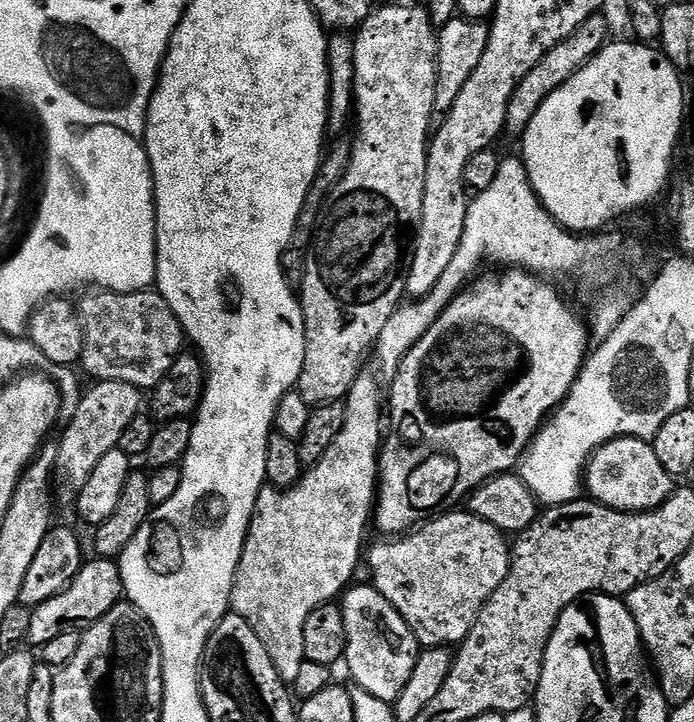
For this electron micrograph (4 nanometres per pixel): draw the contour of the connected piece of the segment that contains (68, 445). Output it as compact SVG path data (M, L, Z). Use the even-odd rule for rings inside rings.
M101 380L93 383L93 388L89 392L85 391L80 399L75 401L72 417L68 420L68 429L61 436L58 436L60 449L58 450L58 460L54 471L54 492L60 500L68 506L75 505L78 494L82 486L86 486L86 481L90 479L90 474L94 474L98 467L98 461L110 450L121 447L124 435L128 432L128 427L136 420L136 415L140 412L141 389L134 387L133 384L118 382L117 380Z

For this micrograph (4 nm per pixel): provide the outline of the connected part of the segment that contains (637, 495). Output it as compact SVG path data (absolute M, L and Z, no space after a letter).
M623 436L602 445L588 461L583 483L591 499L619 512L653 512L671 498L674 478L658 462L651 443L633 436Z

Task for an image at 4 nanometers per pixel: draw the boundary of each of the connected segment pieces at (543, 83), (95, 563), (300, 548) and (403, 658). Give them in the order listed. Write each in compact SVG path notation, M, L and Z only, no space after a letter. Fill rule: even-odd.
M600 14L590 17L573 36L554 46L554 50L550 50L550 54L546 54L546 58L542 58L542 62L538 62L538 66L534 66L534 70L530 70L526 78L522 78L522 82L510 98L507 123L509 129L513 128L516 134L523 133L524 129L530 126L542 102L546 102L546 98L550 98L550 94L554 94L558 86L565 84L576 71L584 67L601 48L609 43L608 24L602 17L603 15Z
M112 558L89 559L80 567L80 573L69 588L62 590L62 594L50 598L48 602L42 602L42 606L32 609L27 643L42 646L58 638L58 634L83 633L84 629L98 622L98 618L102 618L115 604L124 599L124 583L119 563Z
M368 370L361 371L360 377L348 391L343 401L346 422L342 426L342 434L334 438L334 446L326 450L324 457L311 465L294 487L283 489L266 486L258 494L242 558L238 562L232 587L231 611L243 618L254 634L258 634L262 646L266 646L266 654L270 654L270 662L274 662L274 670L278 670L289 686L294 678L298 678L298 669L305 660L302 629L306 626L306 618L310 618L311 612L318 610L318 606L333 603L353 583L362 563L364 531L368 524L370 528L378 491L382 447L380 403L386 400L385 393L384 396L380 393L381 381L373 373L372 376Z
M360 582L349 587L343 593L340 609L346 622L343 663L348 664L351 683L374 698L395 705L398 694L402 694L406 682L410 682L410 674L414 674L416 660L422 651L420 643L414 638L410 626L406 626L402 614L398 614L398 610L394 610L371 583Z

